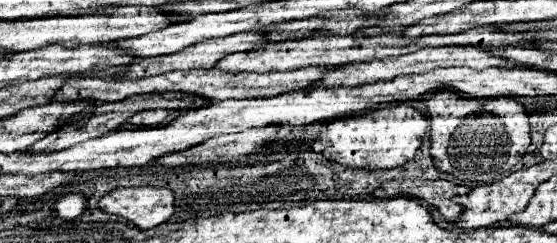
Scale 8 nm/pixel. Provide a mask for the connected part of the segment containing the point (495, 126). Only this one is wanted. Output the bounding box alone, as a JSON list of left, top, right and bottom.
[429,92,531,182]

